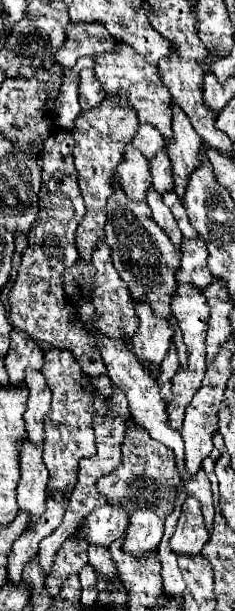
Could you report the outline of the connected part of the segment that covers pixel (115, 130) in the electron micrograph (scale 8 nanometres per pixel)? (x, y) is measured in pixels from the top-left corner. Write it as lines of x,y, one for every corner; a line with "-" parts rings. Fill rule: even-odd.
107,97
99,109
83,111
83,113
79,113
79,117
75,121
73,139
77,143
73,149
73,157
75,157
77,175
79,175
79,189
83,193
85,205
87,205
87,213
81,219
77,233
75,233
75,245
79,251
81,265
91,265
91,253
93,253
97,241
101,241
105,237
105,233
103,233
105,203
113,195
113,185
115,185
115,177
117,177
117,167
121,163
121,153
125,151
125,145
129,145
131,139
135,137
137,127
139,127
137,113
129,107
129,103
125,99
119,99
119,97

